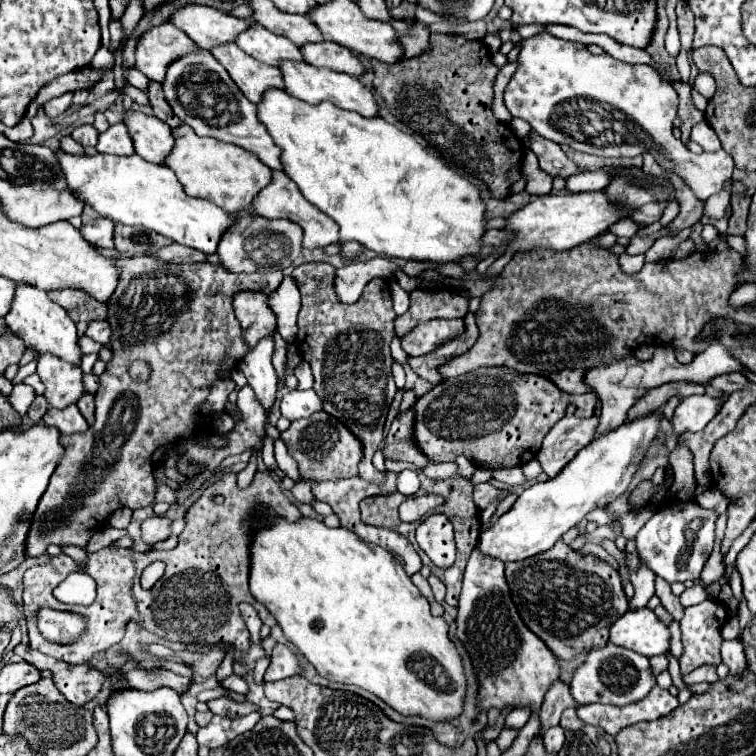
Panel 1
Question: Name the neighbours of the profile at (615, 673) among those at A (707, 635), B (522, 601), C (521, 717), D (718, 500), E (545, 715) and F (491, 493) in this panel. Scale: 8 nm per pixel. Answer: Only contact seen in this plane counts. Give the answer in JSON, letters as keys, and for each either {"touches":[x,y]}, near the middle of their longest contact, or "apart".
{"A":"apart","B":{"touches":[597,648]},"C":"apart","D":"apart","E":{"touches":[572,695]},"F":"apart"}

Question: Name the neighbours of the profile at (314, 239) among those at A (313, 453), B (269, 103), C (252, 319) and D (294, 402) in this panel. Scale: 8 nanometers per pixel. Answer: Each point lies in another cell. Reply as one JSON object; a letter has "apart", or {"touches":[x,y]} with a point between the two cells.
{"A":"apart","B":{"touches":[320,210]},"C":"apart","D":"apart"}

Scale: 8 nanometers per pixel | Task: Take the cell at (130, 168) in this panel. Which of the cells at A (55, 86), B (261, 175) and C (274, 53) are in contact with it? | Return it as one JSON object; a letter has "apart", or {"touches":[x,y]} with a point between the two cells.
{"A":"apart","B":{"touches":[193,195]},"C":"apart"}

